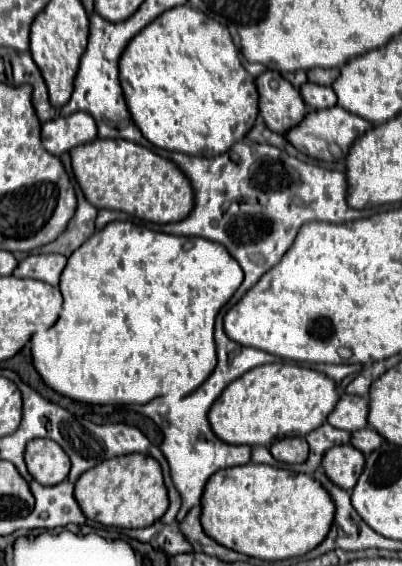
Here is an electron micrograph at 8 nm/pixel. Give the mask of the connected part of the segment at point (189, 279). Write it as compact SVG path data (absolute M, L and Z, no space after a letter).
M113 221L67 259L59 285L65 307L51 329L31 337L33 365L51 389L83 403L143 405L163 395L187 397L215 371L215 317L243 277L239 263L221 243L167 235L131 221Z

